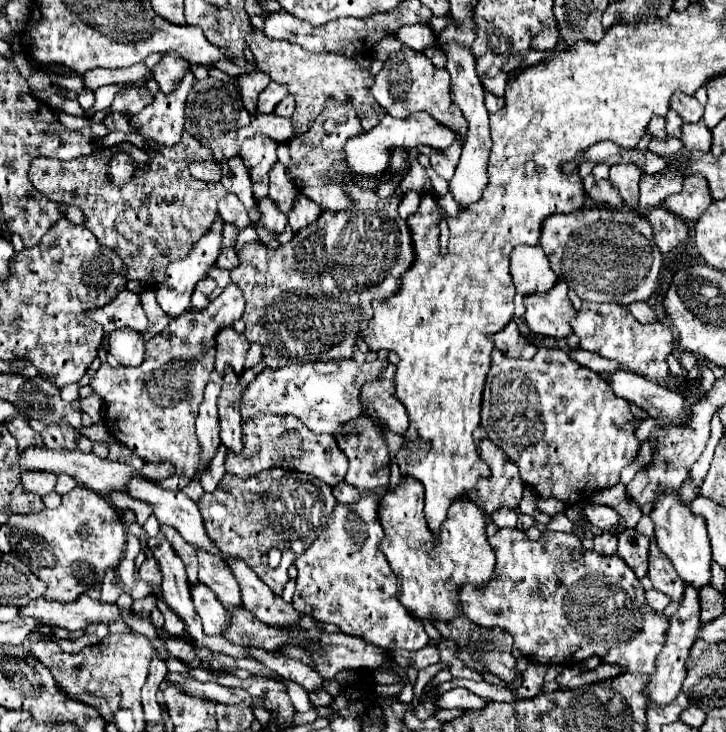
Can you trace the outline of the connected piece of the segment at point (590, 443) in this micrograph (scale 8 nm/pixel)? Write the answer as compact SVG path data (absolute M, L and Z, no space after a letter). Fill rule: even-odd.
M541 348L531 360L511 360L511 358L507 358L507 356L503 356L503 352L493 350L491 358L493 358L493 364L491 364L489 376L487 376L487 380L485 380L483 402L481 402L481 426L485 428L485 432L489 434L489 438L491 438L495 444L499 444L499 448L503 448L503 452L509 456L509 460L513 460L513 462L517 464L521 480L523 480L529 488L533 488L541 498L557 498L557 500L561 500L563 504L571 504L571 506L589 500L589 498L591 498L595 492L599 492L599 490L605 490L605 488L615 486L615 484L619 482L621 470L623 470L625 466L629 466L629 464L635 460L635 456L637 456L637 452L639 452L639 448L641 448L639 440L637 440L635 434L633 434L635 424L639 424L639 420L635 420L635 416L631 414L627 400L619 400L619 398L611 392L611 388L607 388L607 384L603 384L603 380L599 380L599 374L597 374L597 372L593 372L593 370L589 370L589 368L585 368L585 366L579 366L579 364L573 362L573 360L567 356L567 352L563 352L563 350Z

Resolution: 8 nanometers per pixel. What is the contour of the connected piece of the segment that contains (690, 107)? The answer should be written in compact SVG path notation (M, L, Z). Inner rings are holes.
M675 92L671 96L671 110L675 110L683 122L695 122L703 116L703 106L693 96L687 96L683 92Z

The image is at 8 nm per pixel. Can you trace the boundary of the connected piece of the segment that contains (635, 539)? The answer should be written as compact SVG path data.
M623 530L619 534L619 556L635 572L637 578L647 576L647 556L651 540L635 530Z

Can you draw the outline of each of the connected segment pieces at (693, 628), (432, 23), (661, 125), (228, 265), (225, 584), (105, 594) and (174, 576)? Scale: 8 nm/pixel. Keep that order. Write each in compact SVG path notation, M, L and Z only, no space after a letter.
M695 586L685 588L685 594L681 598L681 606L677 610L677 614L669 620L669 628L665 632L665 644L663 650L659 652L657 660L655 660L655 672L649 676L649 682L643 690L643 694L647 696L647 708L651 706L667 706L679 692L683 686L683 680L687 676L687 658L689 658L689 650L693 646L693 642L697 640L697 632L699 632L699 590Z
M431 17L430 20L427 21L427 25L431 28L431 30L437 35L442 29L450 24L455 24L456 22L449 17Z
M653 116L653 118L651 118L651 124L647 126L647 132L649 132L653 138L665 140L665 138L667 138L667 132L665 132L665 118Z
M223 248L223 252L221 252L219 258L217 258L217 266L219 266L219 268L225 268L225 270L237 268L237 266L239 266L239 258L237 258L235 250L233 250L233 248Z
M199 552L199 582L209 586L227 610L233 612L241 608L239 586L235 584L235 578L227 572L227 568L223 568L223 560L215 560L215 556Z
M107 570L105 572L105 580L103 580L103 588L101 588L101 600L115 602L121 592L123 592L123 584L121 584L117 572L115 570Z
M157 534L155 538L149 538L149 550L153 558L159 562L163 572L163 600L167 606L187 624L187 632L197 648L209 648L209 650L221 650L219 640L213 636L205 636L201 620L195 612L193 600L191 600L191 584L185 574L183 562L175 556L173 548L167 544L167 538L163 534Z

